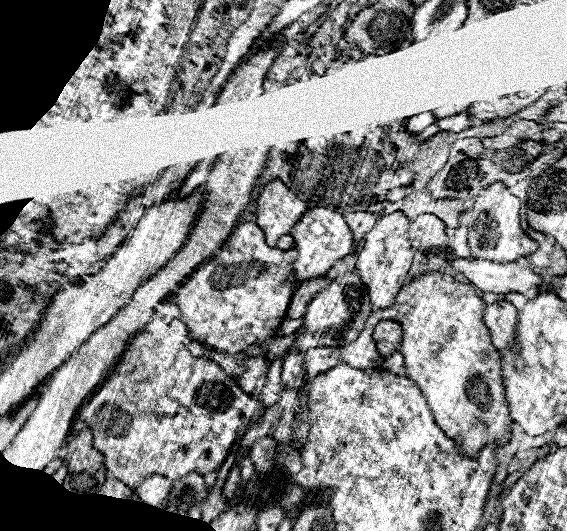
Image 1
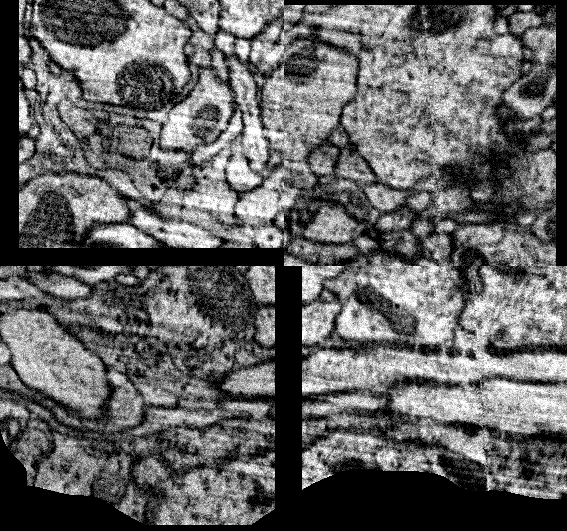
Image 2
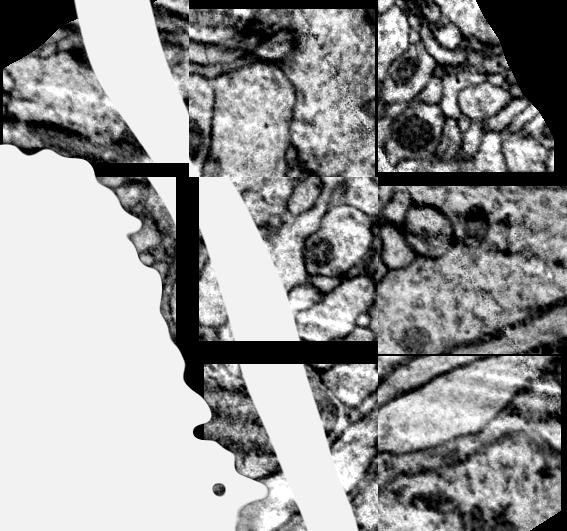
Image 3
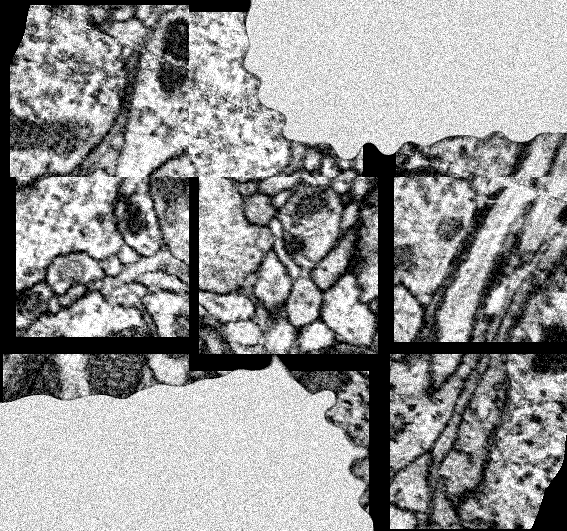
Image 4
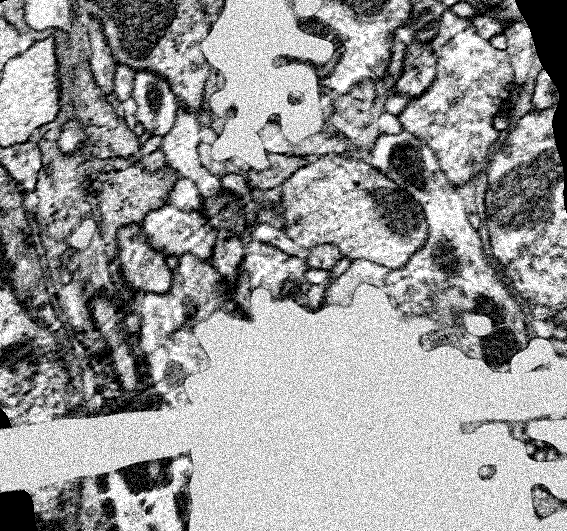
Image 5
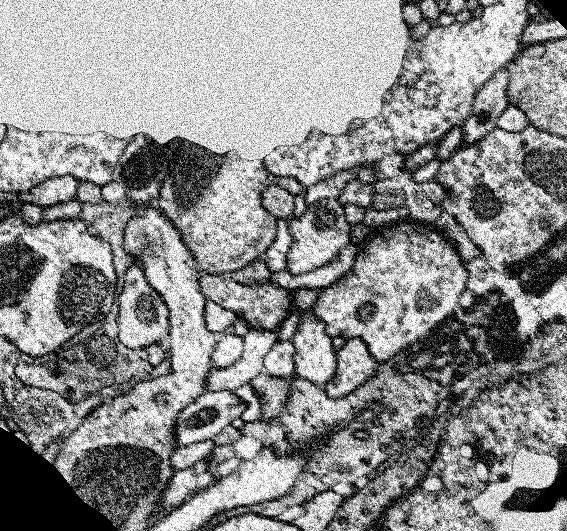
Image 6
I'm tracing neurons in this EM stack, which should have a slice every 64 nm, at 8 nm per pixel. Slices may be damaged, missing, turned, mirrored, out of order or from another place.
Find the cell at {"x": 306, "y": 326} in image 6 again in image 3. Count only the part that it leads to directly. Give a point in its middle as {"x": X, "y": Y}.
{"x": 334, "y": 318}

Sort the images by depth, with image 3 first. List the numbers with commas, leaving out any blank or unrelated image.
3, 1, 2, 4, 5, 6

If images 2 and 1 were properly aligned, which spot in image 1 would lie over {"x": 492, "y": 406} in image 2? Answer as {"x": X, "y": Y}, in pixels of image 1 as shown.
{"x": 97, "y": 293}

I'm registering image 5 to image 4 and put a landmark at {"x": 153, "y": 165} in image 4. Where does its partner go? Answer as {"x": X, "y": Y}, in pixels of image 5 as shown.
{"x": 438, "y": 232}

